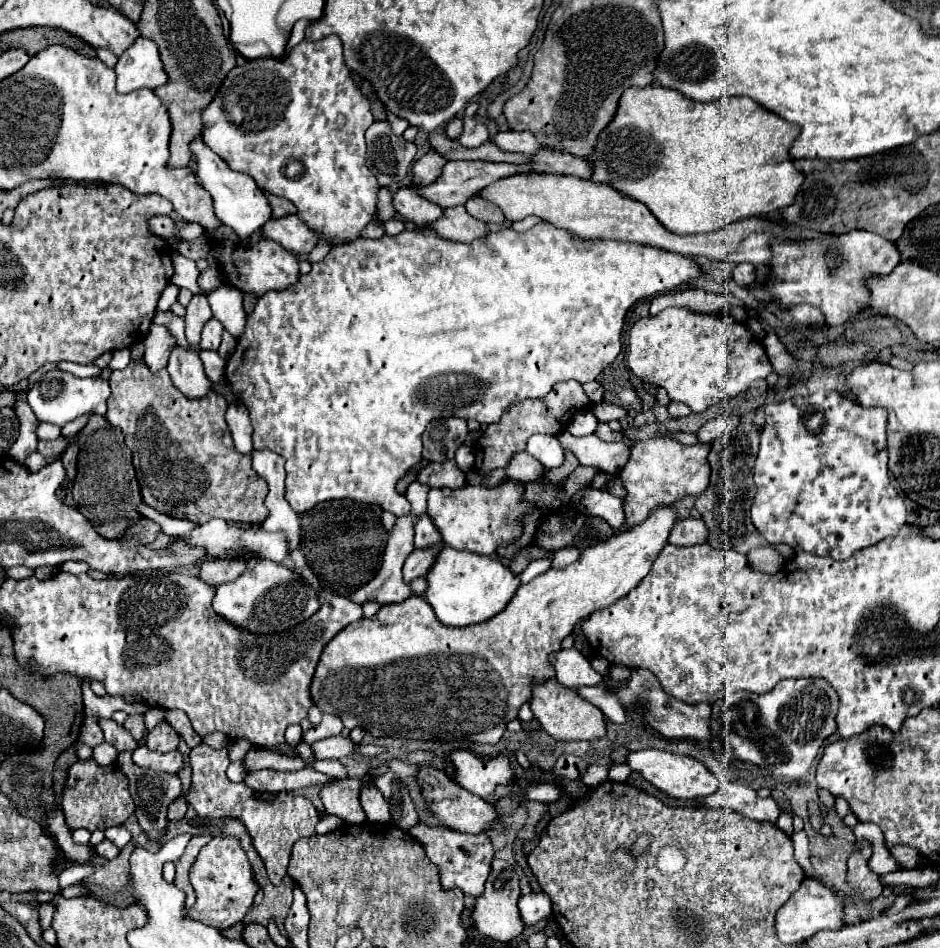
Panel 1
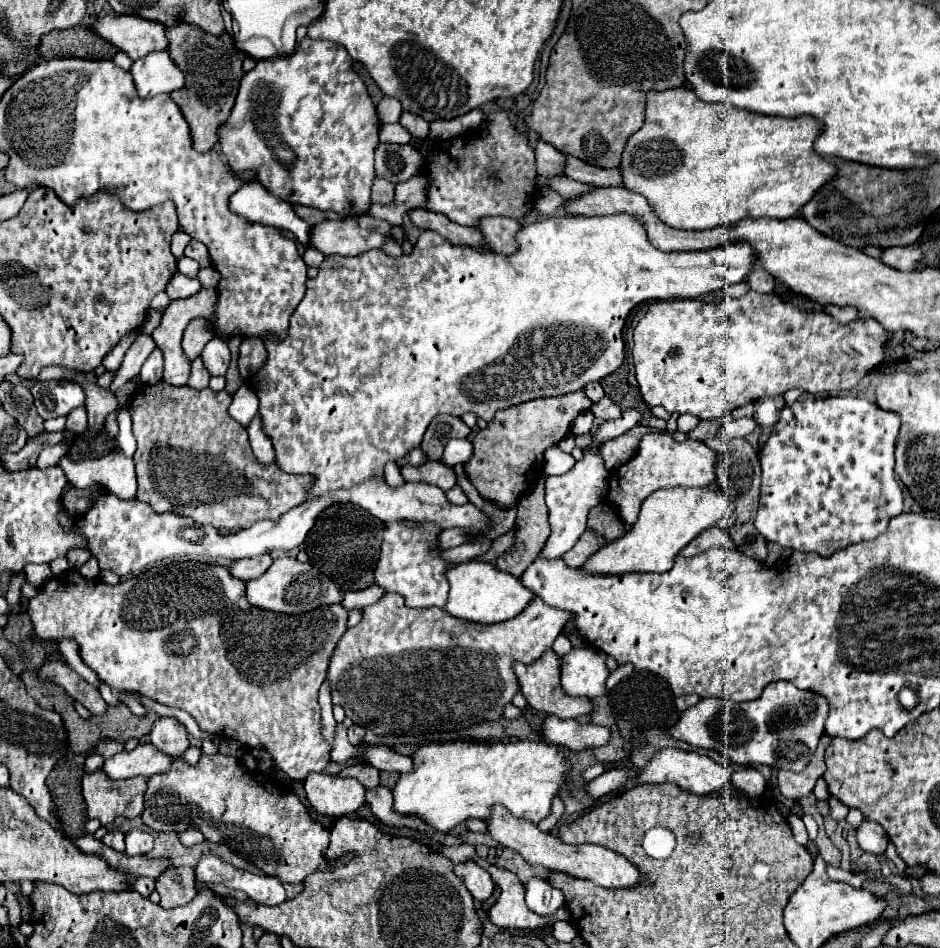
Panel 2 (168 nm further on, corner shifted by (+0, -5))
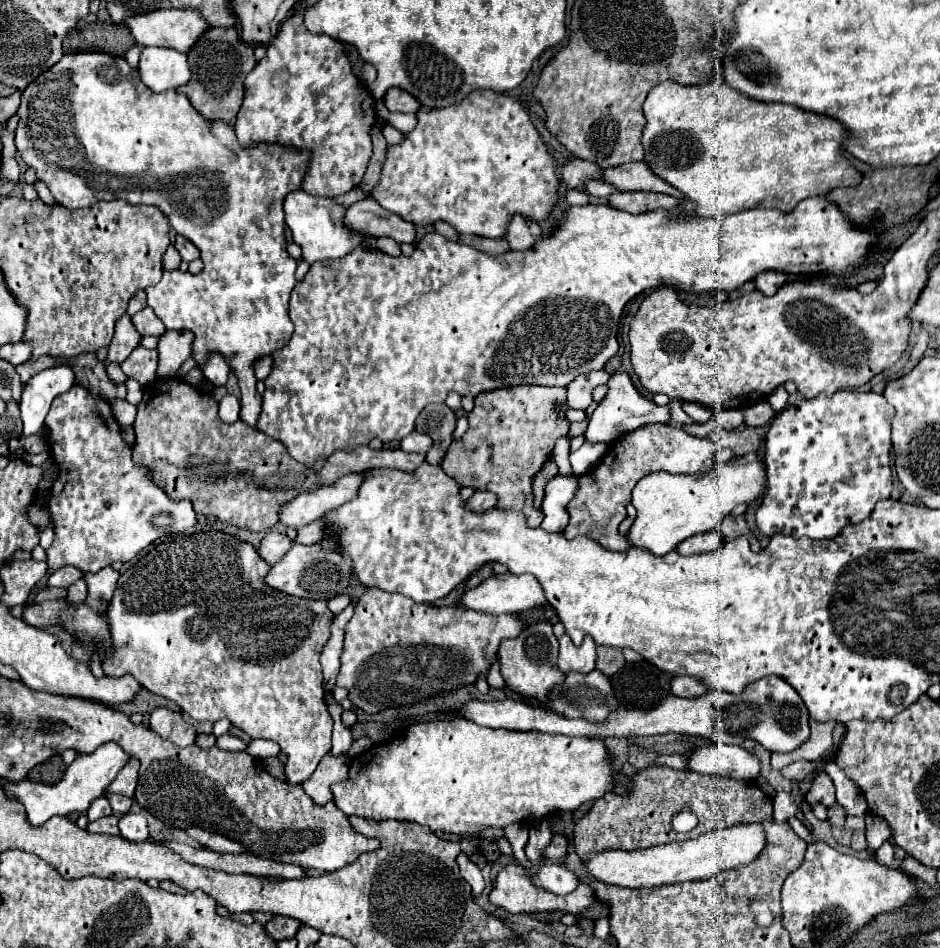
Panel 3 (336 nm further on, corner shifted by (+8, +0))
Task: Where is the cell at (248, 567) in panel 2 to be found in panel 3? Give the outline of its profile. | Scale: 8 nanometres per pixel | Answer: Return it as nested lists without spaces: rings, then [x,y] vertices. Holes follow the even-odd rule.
[[[271,530],[267,532],[265,540],[259,546],[259,554],[269,562],[269,564],[277,564],[279,560],[283,560],[283,556],[291,550],[293,542],[285,532],[277,532]]]

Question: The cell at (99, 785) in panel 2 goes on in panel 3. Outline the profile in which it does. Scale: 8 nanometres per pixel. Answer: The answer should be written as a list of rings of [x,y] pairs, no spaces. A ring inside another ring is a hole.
[[[131,756],[131,760],[121,768],[119,776],[109,784],[107,792],[117,792],[117,794],[133,798],[135,786],[137,786],[137,772],[139,772],[139,760]]]

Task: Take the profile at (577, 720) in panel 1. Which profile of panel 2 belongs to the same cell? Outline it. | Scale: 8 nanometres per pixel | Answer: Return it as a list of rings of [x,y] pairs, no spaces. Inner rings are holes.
[[[547,651],[543,657],[539,657],[539,661],[531,663],[531,665],[517,665],[515,673],[517,673],[519,685],[521,685],[521,693],[525,695],[527,703],[535,711],[541,711],[545,715],[555,715],[559,719],[577,719],[581,715],[593,713],[591,699],[569,697],[563,693],[563,689],[559,689],[559,657],[553,651]]]

